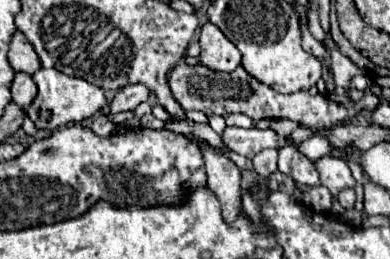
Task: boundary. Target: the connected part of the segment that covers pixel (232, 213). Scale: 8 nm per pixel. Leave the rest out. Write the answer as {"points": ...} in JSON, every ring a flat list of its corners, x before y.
{"points":[[201,146,201,154,209,176,209,190,221,202,221,212,225,222,231,224,243,216,241,170,235,166,233,160,217,152,213,146]]}

